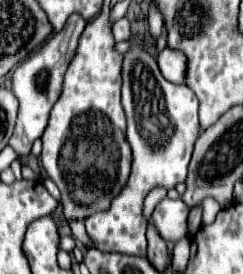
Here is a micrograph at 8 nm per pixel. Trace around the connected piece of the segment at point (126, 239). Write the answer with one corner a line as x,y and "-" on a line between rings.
138,47
124,55
122,81
122,107
128,119
126,137
132,147
132,171
126,187
112,199
110,209
86,217
84,223
90,237
86,249
146,257
148,221
142,213
144,197
154,187
172,189
176,183
186,181
192,149
202,133
198,121
198,97
186,85
166,81
156,65
156,59

